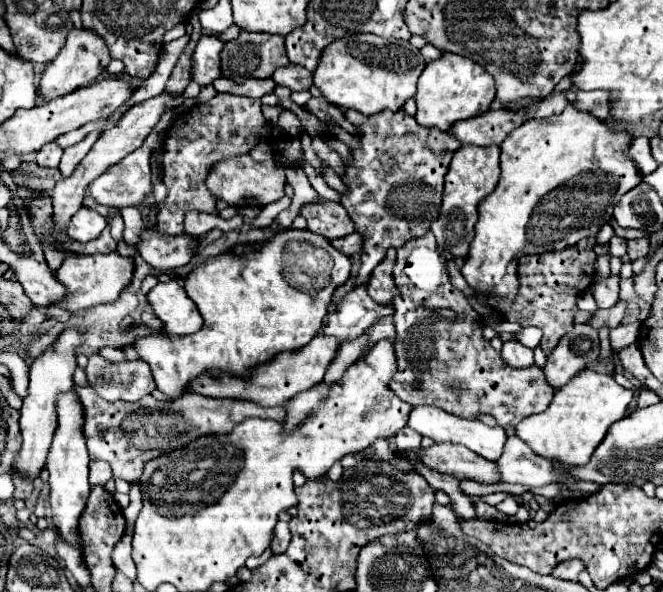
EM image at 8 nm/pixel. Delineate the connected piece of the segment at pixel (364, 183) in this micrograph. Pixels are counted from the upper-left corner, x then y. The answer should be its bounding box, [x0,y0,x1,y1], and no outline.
[341,110,461,288]

